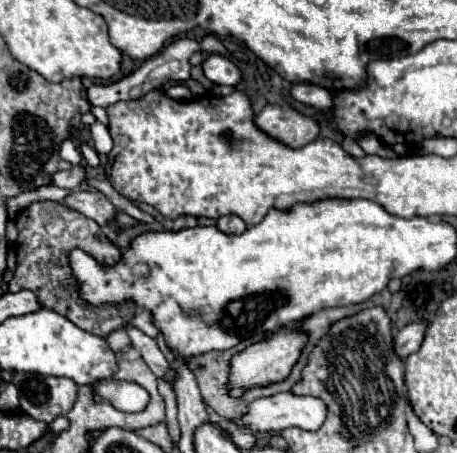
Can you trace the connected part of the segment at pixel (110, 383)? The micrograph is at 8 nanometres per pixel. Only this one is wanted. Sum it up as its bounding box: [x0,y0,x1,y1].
[91,378,149,412]

